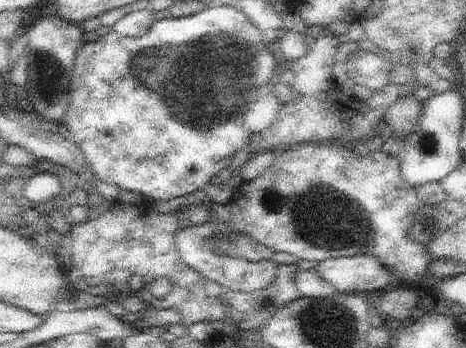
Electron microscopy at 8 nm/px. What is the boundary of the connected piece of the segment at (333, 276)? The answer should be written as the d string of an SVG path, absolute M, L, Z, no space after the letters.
M361 253L325 259L314 267L325 281L342 293L371 293L395 283L394 276L378 255Z

